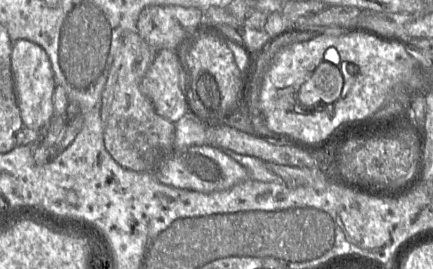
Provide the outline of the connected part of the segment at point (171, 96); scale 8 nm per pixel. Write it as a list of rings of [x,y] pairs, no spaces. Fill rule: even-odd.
[[[163,49],[156,52],[154,60],[143,77],[140,86],[145,96],[151,100],[156,112],[165,119],[175,123],[186,116],[188,112],[195,116],[189,102],[188,79],[184,69],[183,59],[182,56],[177,56],[174,50]]]

